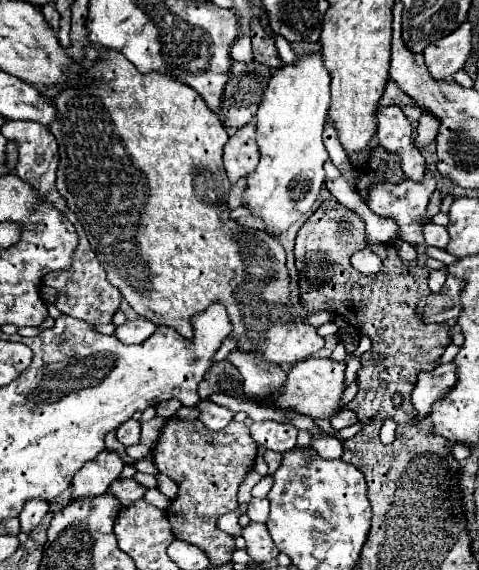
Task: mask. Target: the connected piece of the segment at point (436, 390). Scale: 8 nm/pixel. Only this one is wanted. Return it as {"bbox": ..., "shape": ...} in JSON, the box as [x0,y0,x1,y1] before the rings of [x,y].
{"bbox":[412,364,456,418],"shape":[[[440,364],[434,372],[422,372],[418,374],[418,384],[412,392],[412,404],[418,410],[418,418],[426,416],[430,412],[430,404],[442,396],[442,392],[450,392],[454,388],[456,380],[456,364]]]}

